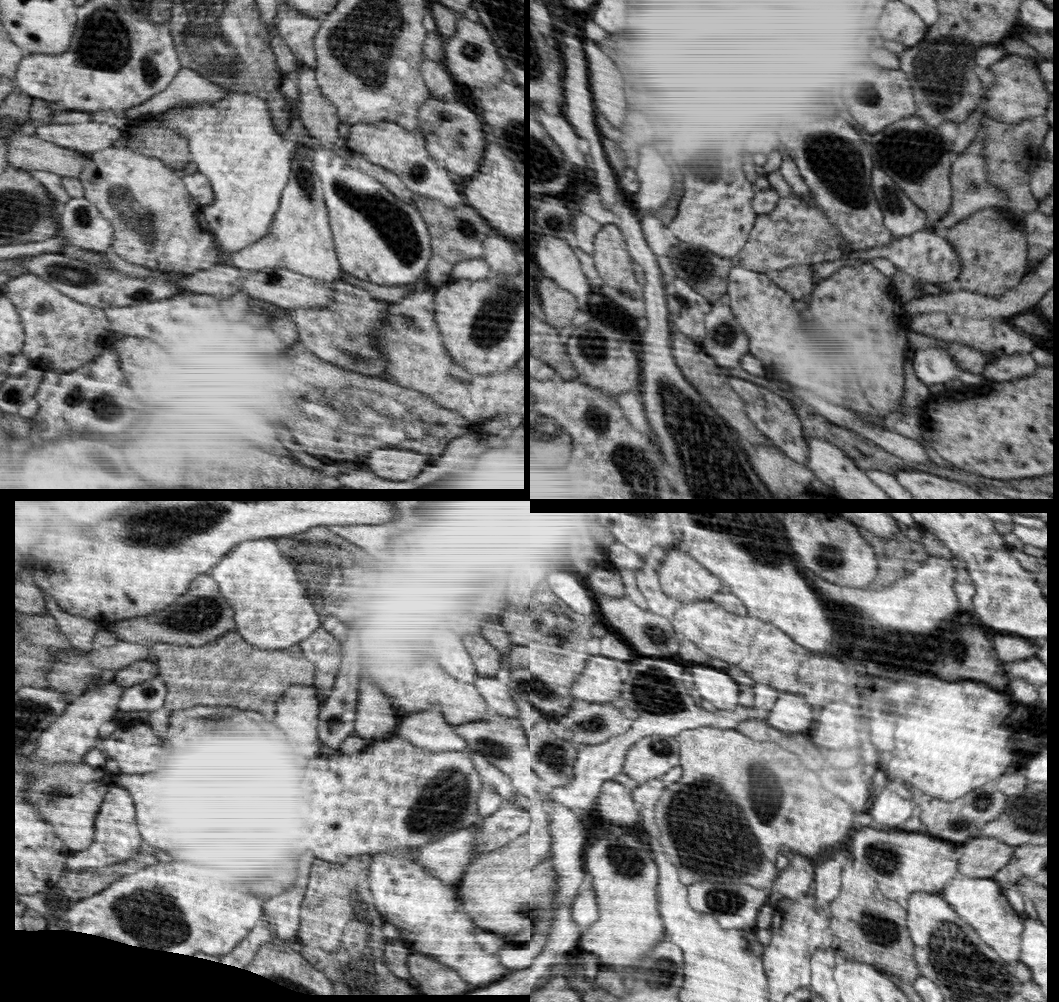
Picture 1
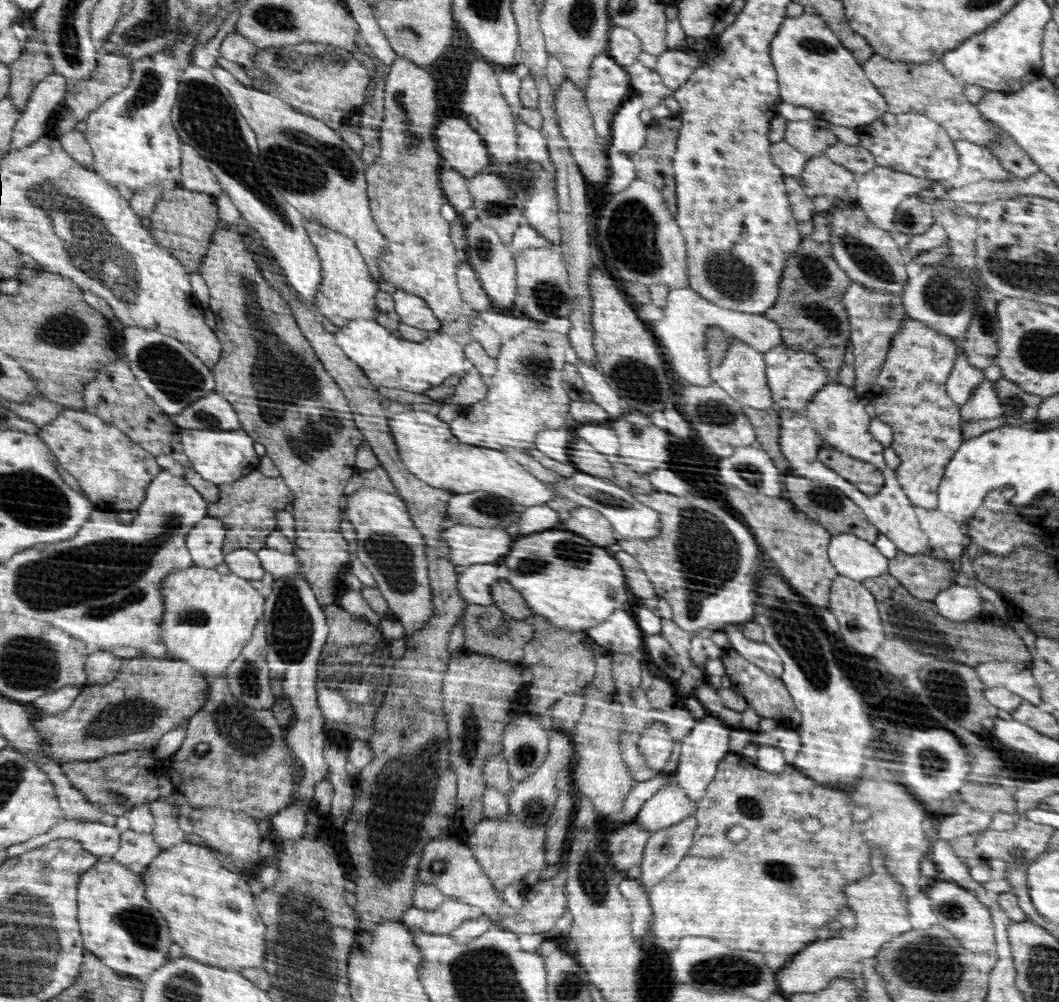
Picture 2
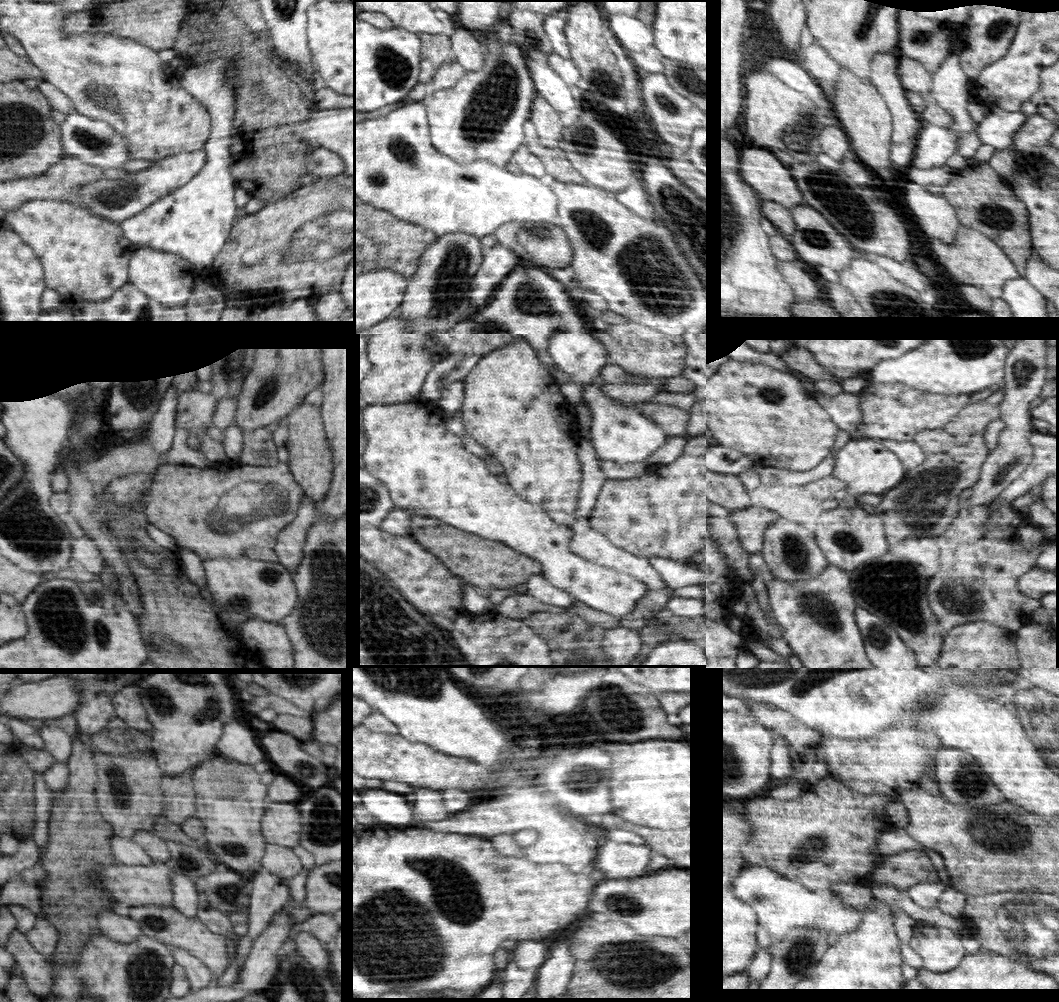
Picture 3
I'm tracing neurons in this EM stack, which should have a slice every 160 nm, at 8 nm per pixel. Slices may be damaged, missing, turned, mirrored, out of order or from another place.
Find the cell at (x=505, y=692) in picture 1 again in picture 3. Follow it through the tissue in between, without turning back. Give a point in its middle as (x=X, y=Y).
(x=186, y=893)

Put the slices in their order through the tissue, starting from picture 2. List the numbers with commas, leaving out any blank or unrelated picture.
2, 3, 1

